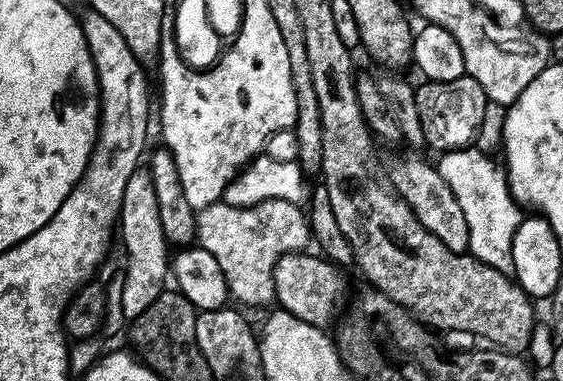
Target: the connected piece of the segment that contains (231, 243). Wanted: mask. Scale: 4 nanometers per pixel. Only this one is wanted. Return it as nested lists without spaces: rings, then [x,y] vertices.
[[[270,199],[254,207],[230,207],[217,203],[199,210],[196,214],[196,241],[199,248],[210,251],[218,259],[218,267],[224,272],[228,292],[244,305],[272,305],[276,300],[274,291],[274,267],[284,253],[299,253],[310,245],[310,226],[305,210],[282,199]]]

